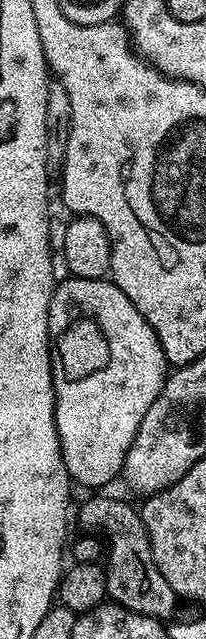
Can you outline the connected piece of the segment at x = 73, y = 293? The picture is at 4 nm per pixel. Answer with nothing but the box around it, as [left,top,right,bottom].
[48,278,168,487]

